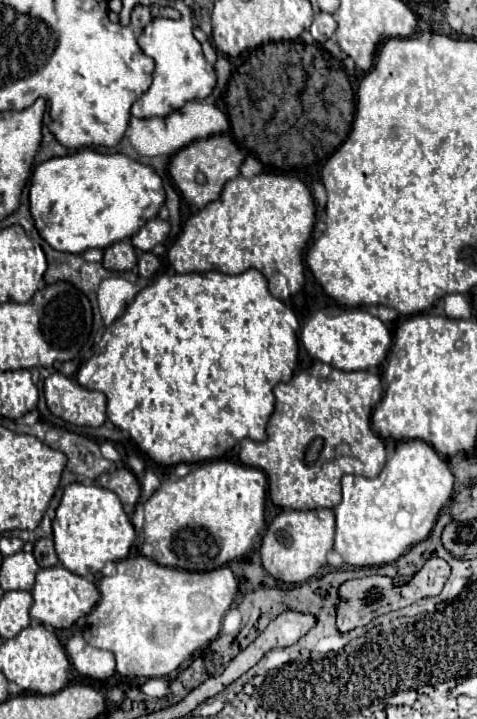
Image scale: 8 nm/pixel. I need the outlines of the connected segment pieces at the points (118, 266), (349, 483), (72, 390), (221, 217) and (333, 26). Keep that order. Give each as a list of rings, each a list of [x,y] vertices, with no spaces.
[[[129,240],[111,244],[109,248],[103,250],[103,254],[105,254],[103,266],[107,270],[113,270],[113,272],[131,270],[137,264],[137,258],[139,258],[139,252],[133,248],[133,244]]]
[[[403,440],[377,478],[344,475],[343,500],[335,508],[335,550],[351,566],[393,564],[411,546],[423,542],[453,492],[453,472],[435,448],[423,440]]]
[[[51,374],[45,380],[43,394],[47,408],[77,426],[101,426],[107,420],[107,398],[103,392],[87,390],[65,374]]]
[[[265,172],[253,178],[237,176],[225,184],[225,190],[219,200],[207,204],[201,212],[193,214],[185,222],[181,236],[169,248],[167,258],[177,274],[209,272],[209,270],[219,270],[225,274],[241,274],[249,268],[255,268],[267,278],[271,294],[279,300],[287,300],[289,296],[297,294],[305,284],[303,254],[311,240],[313,222],[315,222],[315,200],[309,186],[301,178]]]
[[[327,12],[315,14],[313,26],[311,26],[311,36],[313,36],[319,44],[323,44],[325,40],[329,40],[335,30],[337,30],[337,22],[335,22],[333,14],[327,14]]]

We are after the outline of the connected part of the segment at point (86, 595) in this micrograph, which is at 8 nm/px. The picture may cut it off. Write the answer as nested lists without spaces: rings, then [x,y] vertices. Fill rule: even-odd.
[[[53,566],[53,568],[43,568],[37,572],[35,586],[31,590],[35,604],[31,606],[31,618],[39,620],[43,624],[49,624],[53,628],[69,628],[77,622],[77,618],[89,614],[93,606],[99,600],[99,590],[93,582],[69,572],[67,568]]]

